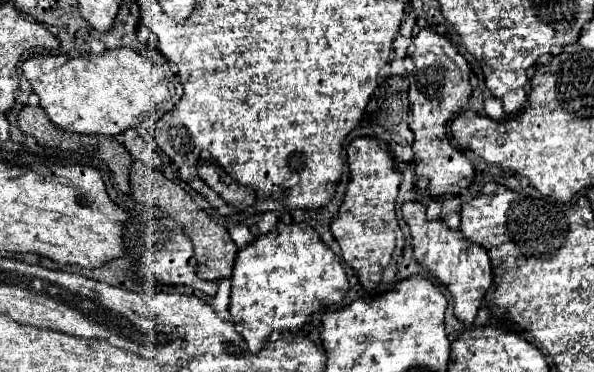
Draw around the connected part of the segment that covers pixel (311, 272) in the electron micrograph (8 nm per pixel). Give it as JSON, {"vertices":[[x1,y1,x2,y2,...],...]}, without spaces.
{"vertices":[[278,222,272,232,260,234,254,242,238,250,232,270,232,294,230,294,228,312,232,314,232,320,238,326,243,340,246,340,248,350,252,354,258,354,264,348,264,342,272,336,274,326,280,326,282,332,296,330,306,320,310,320,314,312,322,310,324,306,340,302,346,292,348,292,348,280,344,266,340,258,322,242,318,232,306,222,302,224]]}

